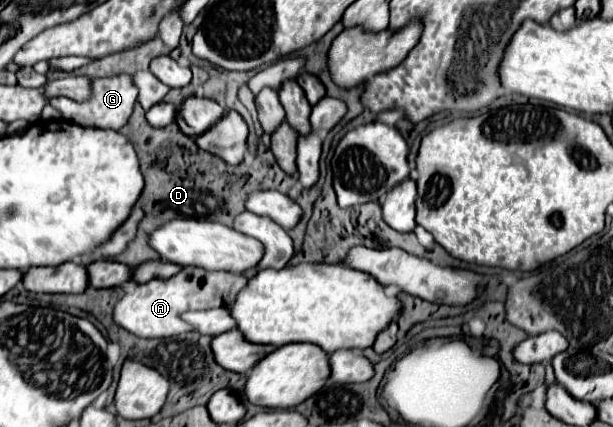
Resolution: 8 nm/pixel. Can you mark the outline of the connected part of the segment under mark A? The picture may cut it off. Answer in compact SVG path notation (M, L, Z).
M181 267L181 271L169 279L151 279L143 285L137 285L135 291L123 295L115 305L113 319L119 327L127 329L129 333L147 339L189 333L193 331L193 327L181 319L183 311L229 307L245 285L247 285L245 275L225 271L205 271L201 267Z

